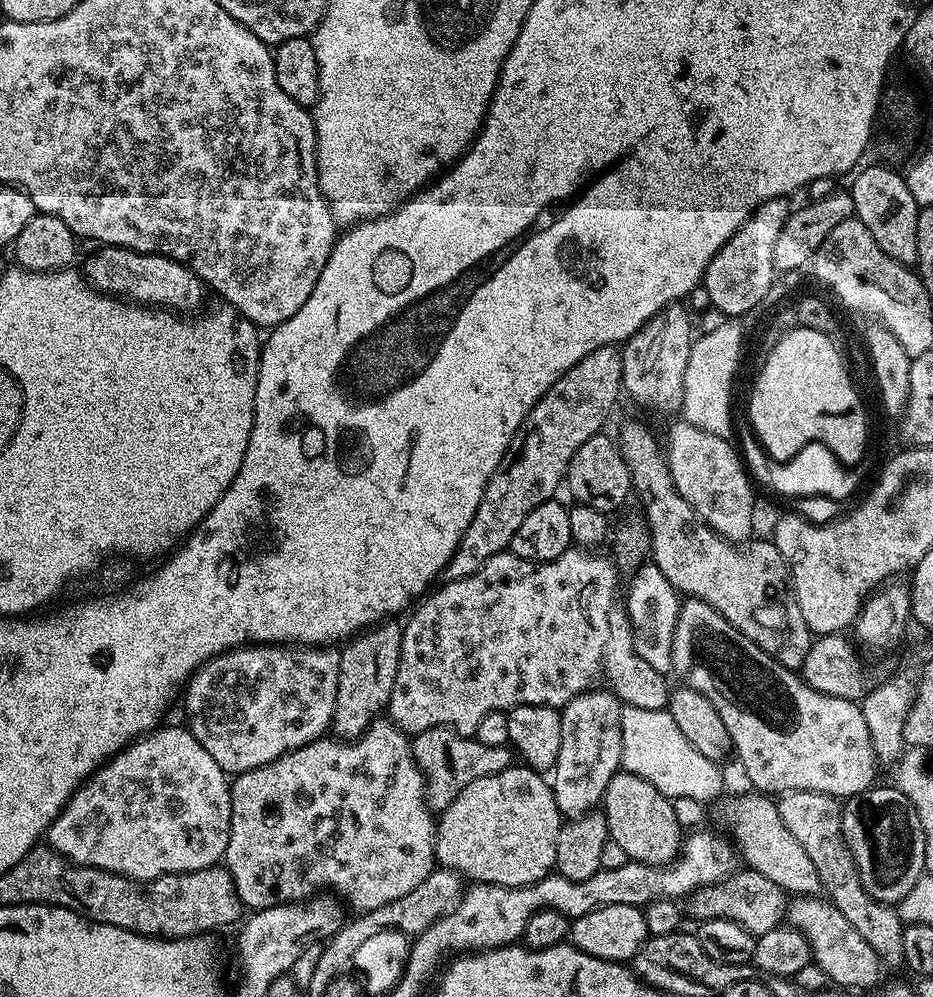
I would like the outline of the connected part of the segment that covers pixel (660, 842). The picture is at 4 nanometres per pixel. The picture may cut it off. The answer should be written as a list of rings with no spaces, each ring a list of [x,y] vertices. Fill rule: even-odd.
[[[623,770],[610,778],[602,801],[602,811],[608,820],[608,835],[622,850],[626,850],[629,861],[638,864],[670,864],[680,855],[682,827],[674,812],[673,801],[663,796],[646,778]]]

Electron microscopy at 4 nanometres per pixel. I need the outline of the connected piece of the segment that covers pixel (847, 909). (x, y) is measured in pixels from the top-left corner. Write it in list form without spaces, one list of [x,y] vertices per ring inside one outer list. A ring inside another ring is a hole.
[[[794,790],[783,793],[776,800],[776,809],[786,822],[786,830],[798,838],[802,850],[814,862],[814,870],[818,870],[820,887],[826,893],[827,899],[837,910],[874,946],[874,954],[883,960],[889,969],[900,968],[904,963],[904,947],[902,946],[902,934],[904,924],[891,904],[884,904],[876,900],[862,886],[862,878],[858,874],[858,866],[850,854],[848,844],[844,841],[842,804],[839,799],[830,794],[811,792],[810,790]]]

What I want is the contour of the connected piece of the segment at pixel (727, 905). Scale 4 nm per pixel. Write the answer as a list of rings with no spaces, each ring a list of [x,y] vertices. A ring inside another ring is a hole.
[[[750,867],[737,870],[717,884],[699,888],[690,897],[692,903],[692,916],[696,922],[726,918],[730,922],[738,922],[752,936],[758,937],[766,934],[766,930],[781,927],[786,916],[786,893],[779,888],[766,874],[758,874]]]

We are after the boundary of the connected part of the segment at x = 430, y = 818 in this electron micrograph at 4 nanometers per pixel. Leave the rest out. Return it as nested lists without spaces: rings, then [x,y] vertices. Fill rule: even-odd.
[[[377,718],[365,730],[363,736],[355,742],[339,738],[321,738],[294,750],[290,754],[282,754],[274,762],[266,766],[258,766],[258,770],[241,772],[231,781],[232,813],[230,814],[230,842],[226,842],[223,867],[228,869],[236,887],[241,905],[248,910],[274,908],[279,904],[295,904],[315,897],[323,888],[333,888],[346,901],[353,913],[363,914],[379,908],[399,905],[414,890],[414,886],[422,886],[426,878],[437,867],[436,862],[436,826],[434,813],[426,799],[426,781],[412,756],[412,741],[391,719]]]

